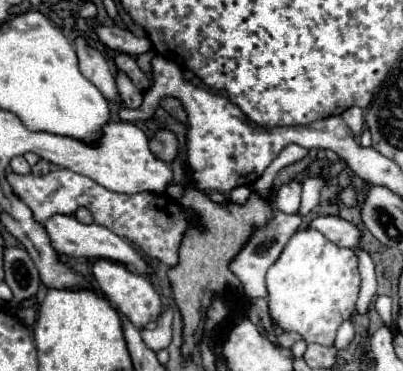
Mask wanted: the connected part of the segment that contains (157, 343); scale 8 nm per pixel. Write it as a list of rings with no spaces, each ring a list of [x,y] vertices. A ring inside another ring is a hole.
[[[167,309],[161,313],[161,317],[157,319],[157,327],[155,329],[143,329],[143,341],[147,347],[151,347],[153,351],[165,349],[171,343],[171,319],[173,319],[173,311]]]

